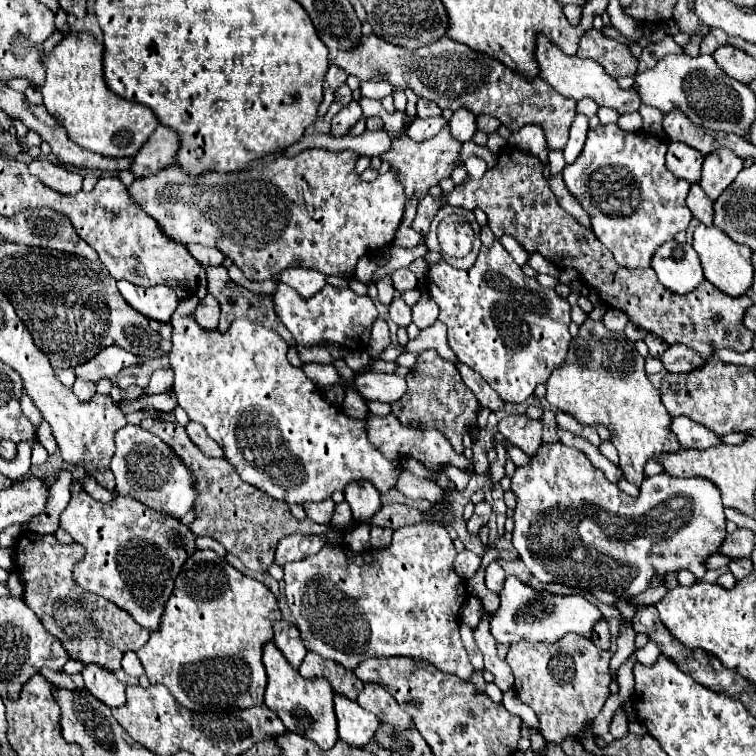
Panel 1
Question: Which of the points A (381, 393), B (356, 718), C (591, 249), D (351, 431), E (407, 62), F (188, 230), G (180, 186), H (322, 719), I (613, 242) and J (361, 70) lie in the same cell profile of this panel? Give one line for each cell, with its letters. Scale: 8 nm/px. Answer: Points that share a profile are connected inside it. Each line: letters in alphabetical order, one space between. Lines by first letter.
A
B
C
D
E J
F G
H
I

